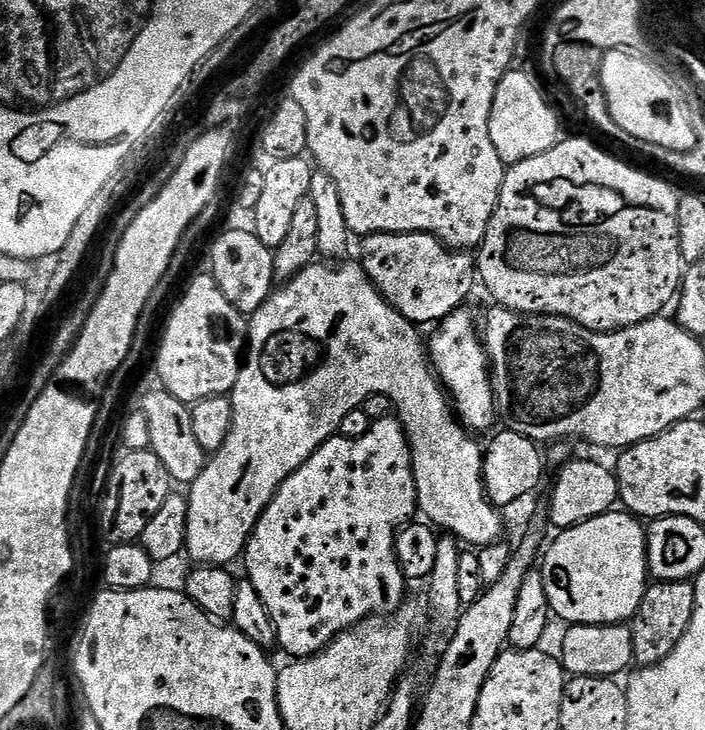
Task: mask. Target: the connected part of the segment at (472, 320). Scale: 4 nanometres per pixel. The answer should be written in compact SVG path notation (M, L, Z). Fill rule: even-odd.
M471 307L456 308L444 320L441 320L436 332L426 344L428 359L440 377L449 397L454 401L454 411L459 423L469 432L481 434L492 423L497 423L498 413L496 399L492 389L492 373L488 352L484 348L484 341L478 331L478 316L470 310Z

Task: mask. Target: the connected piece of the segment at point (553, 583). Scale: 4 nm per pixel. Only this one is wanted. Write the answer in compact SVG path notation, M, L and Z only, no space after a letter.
M613 510L590 522L555 533L556 541L547 548L539 565L546 598L553 613L561 616L565 625L573 624L623 624L639 613L642 598L650 583L648 571L648 533L645 525L627 510Z

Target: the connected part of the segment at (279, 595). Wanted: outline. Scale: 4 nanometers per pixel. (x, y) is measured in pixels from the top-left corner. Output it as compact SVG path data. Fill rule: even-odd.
M385 418L375 421L362 438L346 438L339 434L327 440L308 461L301 466L286 482L280 484L276 497L266 506L266 510L260 516L256 529L252 531L252 537L248 539L248 547L244 549L242 565L246 571L246 578L258 590L258 598L266 602L266 610L270 610L270 618L276 627L276 638L279 647L289 652L289 657L303 658L313 656L320 652L341 632L347 632L355 628L357 624L369 618L380 618L385 614L395 614L401 611L404 600L404 587L406 581L400 563L396 560L396 533L417 515L416 483L414 482L414 470L412 469L412 448L408 444L408 435L404 432L404 426L396 418Z

